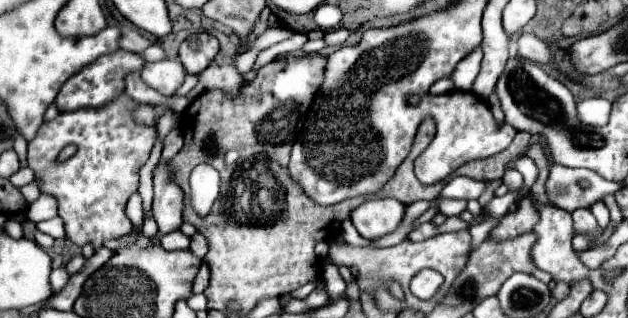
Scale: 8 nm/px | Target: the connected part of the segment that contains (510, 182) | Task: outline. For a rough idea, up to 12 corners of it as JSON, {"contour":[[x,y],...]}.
{"contour":[[515,169],[506,170],[502,181],[509,190],[518,193],[524,186],[522,175]]}

